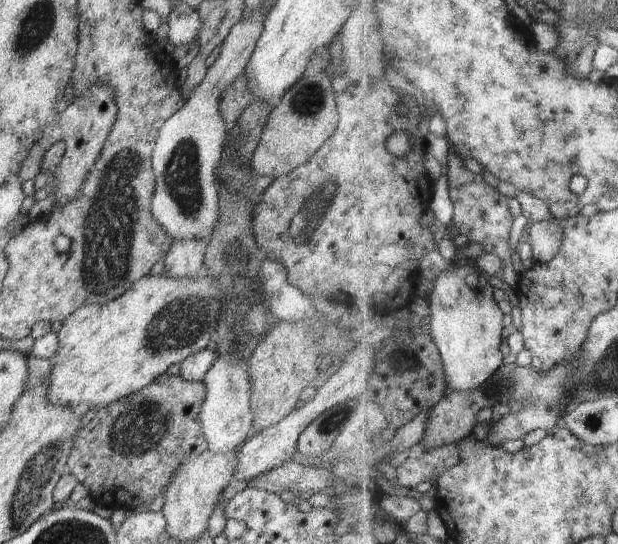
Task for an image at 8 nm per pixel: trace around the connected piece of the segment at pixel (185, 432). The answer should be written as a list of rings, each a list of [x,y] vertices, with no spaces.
[[[167,373],[153,380],[149,387],[143,388],[140,392],[127,396],[125,399],[120,399],[117,403],[111,404],[108,408],[89,409],[81,415],[80,428],[76,433],[72,450],[66,463],[68,472],[76,477],[78,483],[82,484],[89,490],[89,497],[93,499],[99,507],[107,507],[112,511],[123,509],[130,511],[132,514],[138,511],[148,509],[153,501],[162,495],[163,488],[169,483],[169,478],[173,472],[177,471],[190,457],[200,456],[205,450],[208,450],[208,443],[204,438],[202,427],[199,421],[201,406],[206,398],[206,389],[203,382],[188,382]]]

